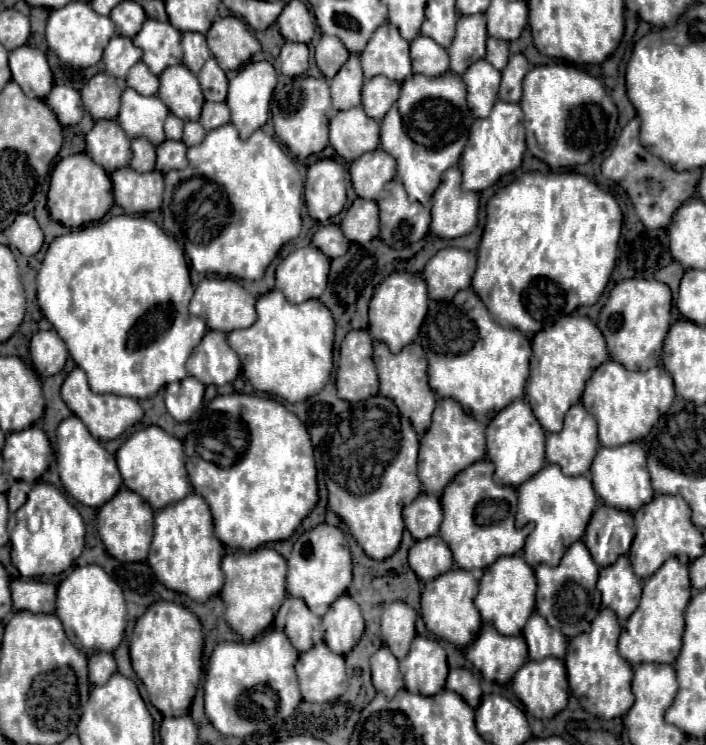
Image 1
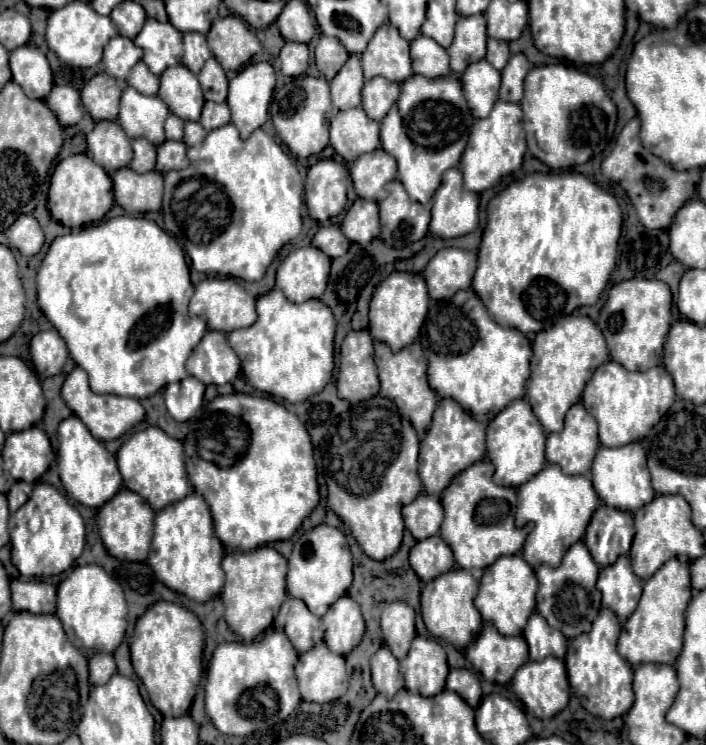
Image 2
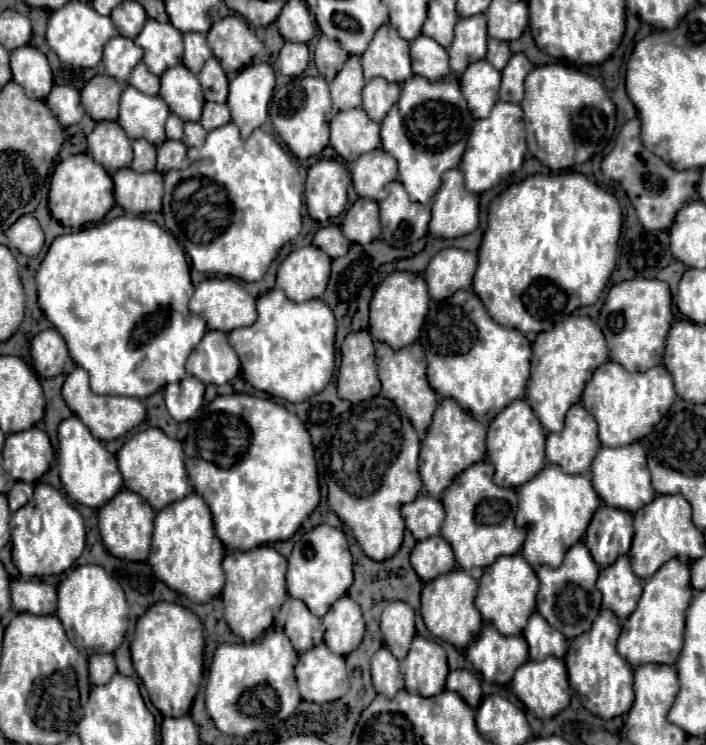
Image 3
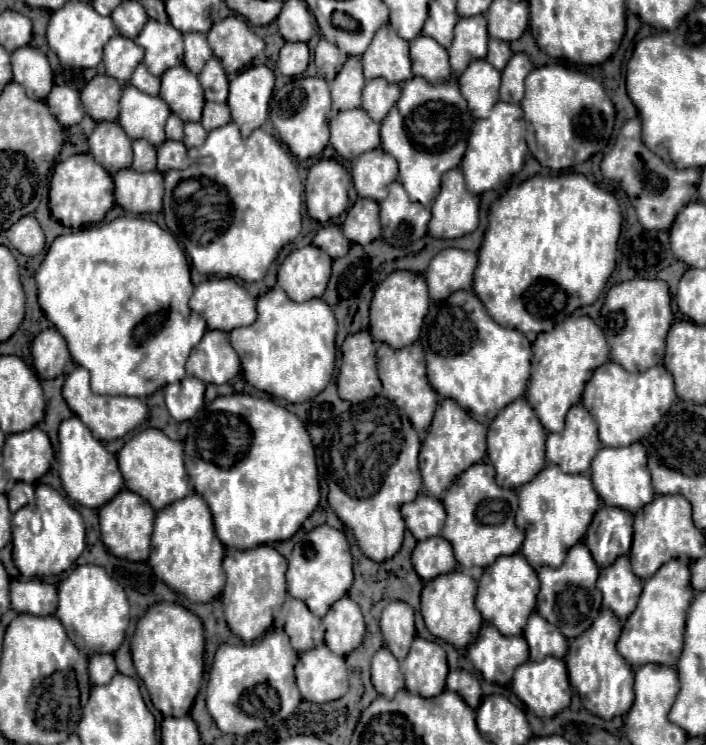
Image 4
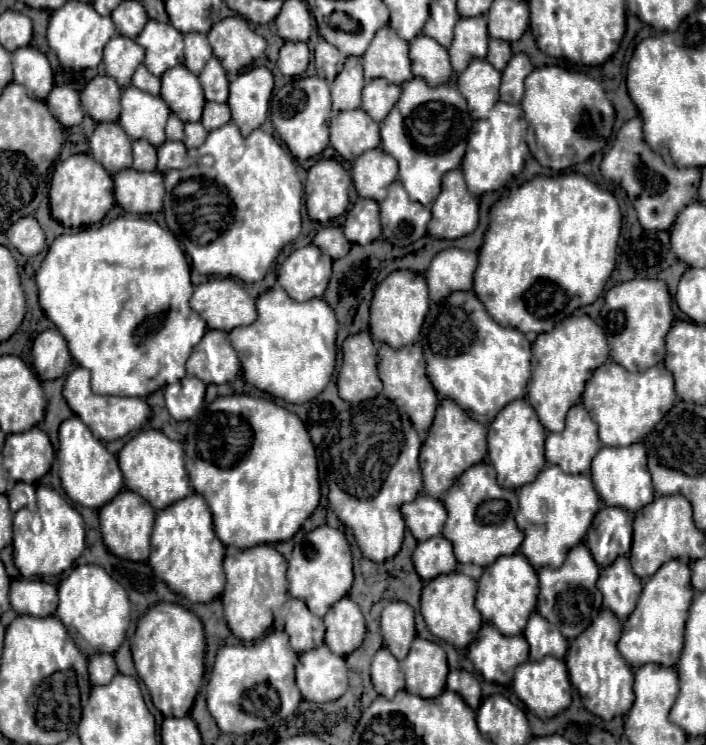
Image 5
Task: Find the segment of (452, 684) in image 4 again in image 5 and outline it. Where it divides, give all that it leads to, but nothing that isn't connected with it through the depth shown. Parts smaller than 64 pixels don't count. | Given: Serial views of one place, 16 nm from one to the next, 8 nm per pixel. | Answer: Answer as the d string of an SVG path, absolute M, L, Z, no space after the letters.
M452 670L446 680L446 689L460 694L470 708L478 708L482 702L480 682L466 670Z

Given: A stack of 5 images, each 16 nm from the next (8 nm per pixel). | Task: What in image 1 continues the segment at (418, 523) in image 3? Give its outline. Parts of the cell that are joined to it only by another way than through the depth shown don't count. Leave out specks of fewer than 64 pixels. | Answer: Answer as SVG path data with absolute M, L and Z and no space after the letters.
M420 494L408 508L404 508L404 524L416 540L438 534L440 498L432 494Z

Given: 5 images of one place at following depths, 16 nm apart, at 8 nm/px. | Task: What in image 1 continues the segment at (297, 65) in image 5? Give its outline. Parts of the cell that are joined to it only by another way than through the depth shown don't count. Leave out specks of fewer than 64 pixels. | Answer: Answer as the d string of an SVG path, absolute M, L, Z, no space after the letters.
M286 42L280 52L280 70L286 76L302 76L308 70L310 50L306 44Z

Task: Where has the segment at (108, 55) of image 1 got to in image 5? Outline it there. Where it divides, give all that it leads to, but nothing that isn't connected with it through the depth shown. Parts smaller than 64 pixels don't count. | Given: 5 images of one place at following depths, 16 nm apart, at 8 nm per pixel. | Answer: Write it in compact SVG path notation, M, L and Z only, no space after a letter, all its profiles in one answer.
M114 36L104 48L106 74L112 76L120 86L130 84L132 72L144 60L144 48L126 36Z

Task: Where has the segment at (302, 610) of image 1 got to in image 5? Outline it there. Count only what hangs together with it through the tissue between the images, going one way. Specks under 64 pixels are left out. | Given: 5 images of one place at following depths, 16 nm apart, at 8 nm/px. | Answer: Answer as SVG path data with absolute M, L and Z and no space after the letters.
M290 600L290 612L286 616L286 632L294 652L302 654L314 648L314 616L302 600Z

